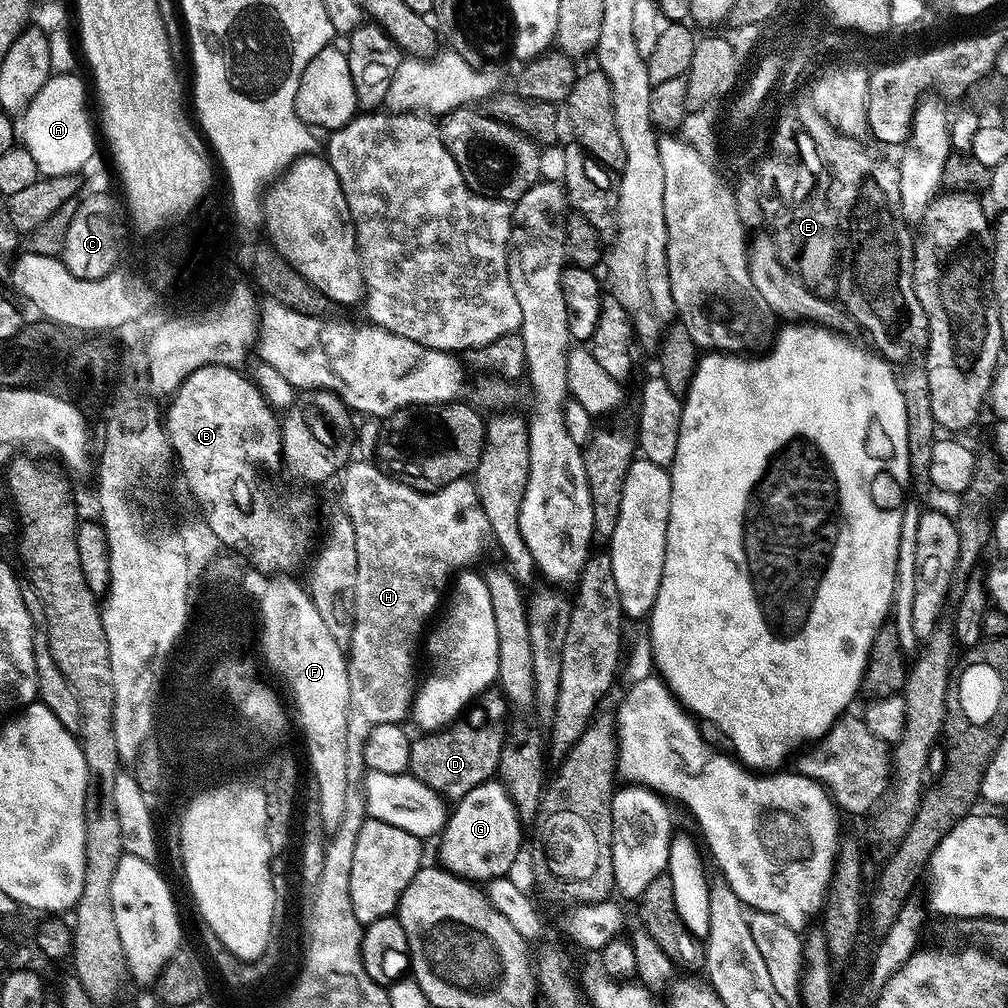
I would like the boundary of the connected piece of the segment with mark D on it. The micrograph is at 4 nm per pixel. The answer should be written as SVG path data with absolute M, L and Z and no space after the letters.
M464 719L438 732L417 735L408 746L408 772L452 802L462 799L474 786L493 779L499 766L502 730L492 720L471 724Z

